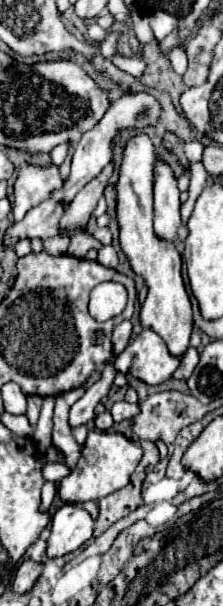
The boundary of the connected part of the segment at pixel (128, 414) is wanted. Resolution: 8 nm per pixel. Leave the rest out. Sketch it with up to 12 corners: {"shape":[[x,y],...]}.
{"shape":[[115,402],[111,416],[115,422],[131,420],[139,414],[139,404]]}

